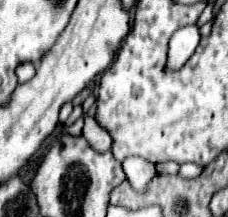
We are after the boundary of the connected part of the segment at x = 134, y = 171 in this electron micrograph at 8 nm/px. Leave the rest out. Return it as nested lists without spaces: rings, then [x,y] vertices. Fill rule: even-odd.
[[[128,157],[122,163],[122,167],[126,173],[126,179],[134,189],[144,189],[148,181],[156,175],[156,167],[150,161],[144,161],[142,157]]]

